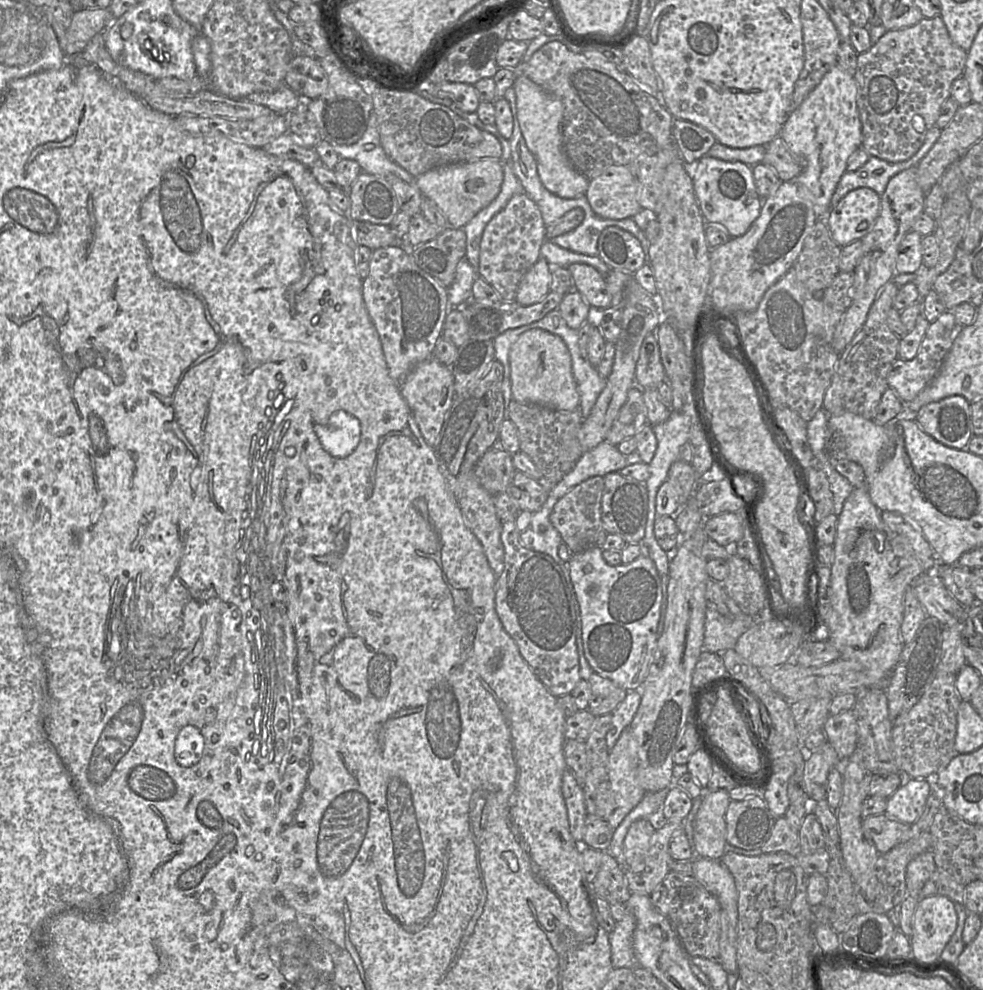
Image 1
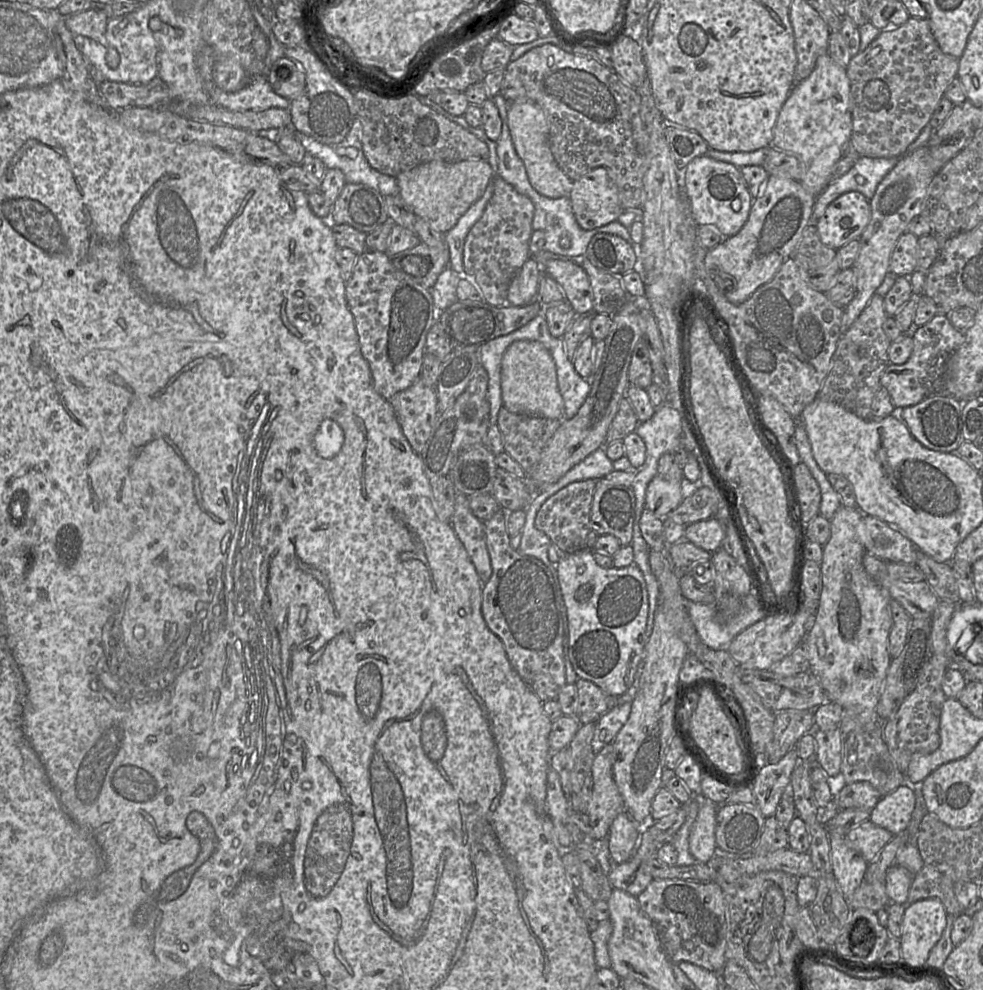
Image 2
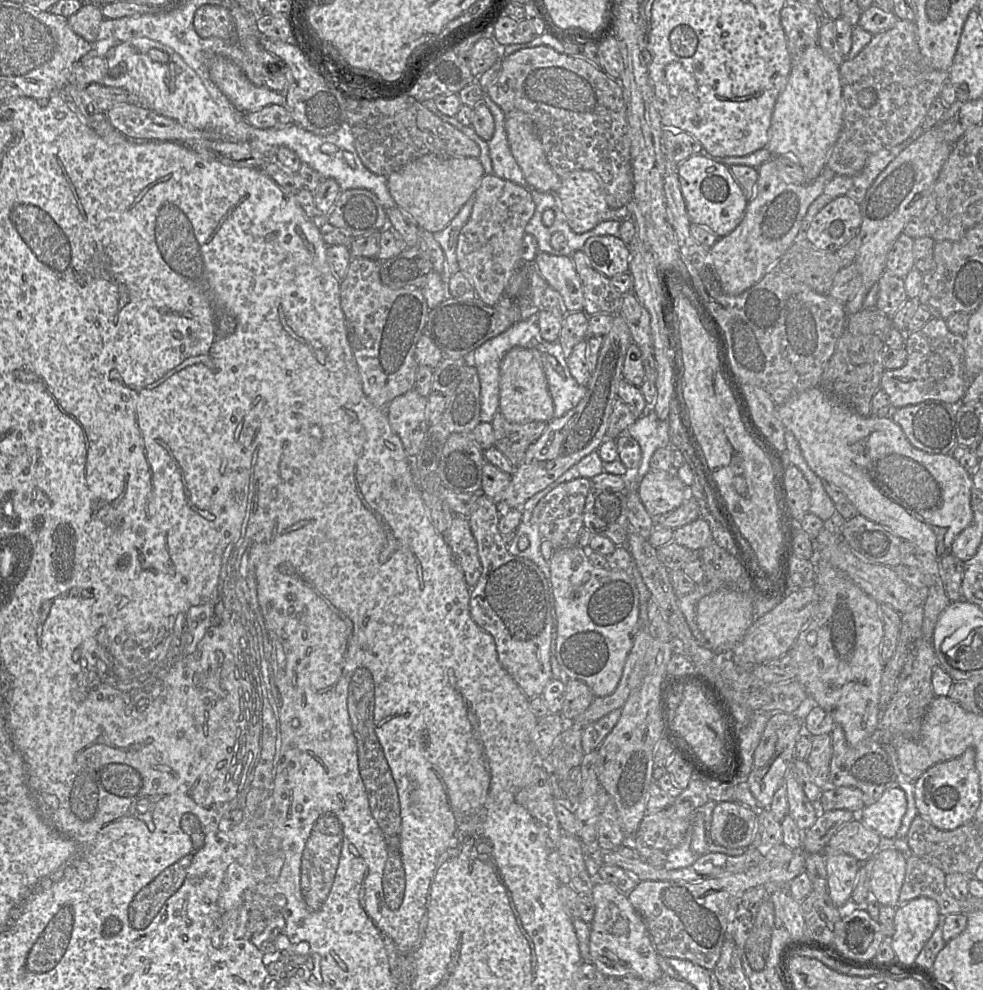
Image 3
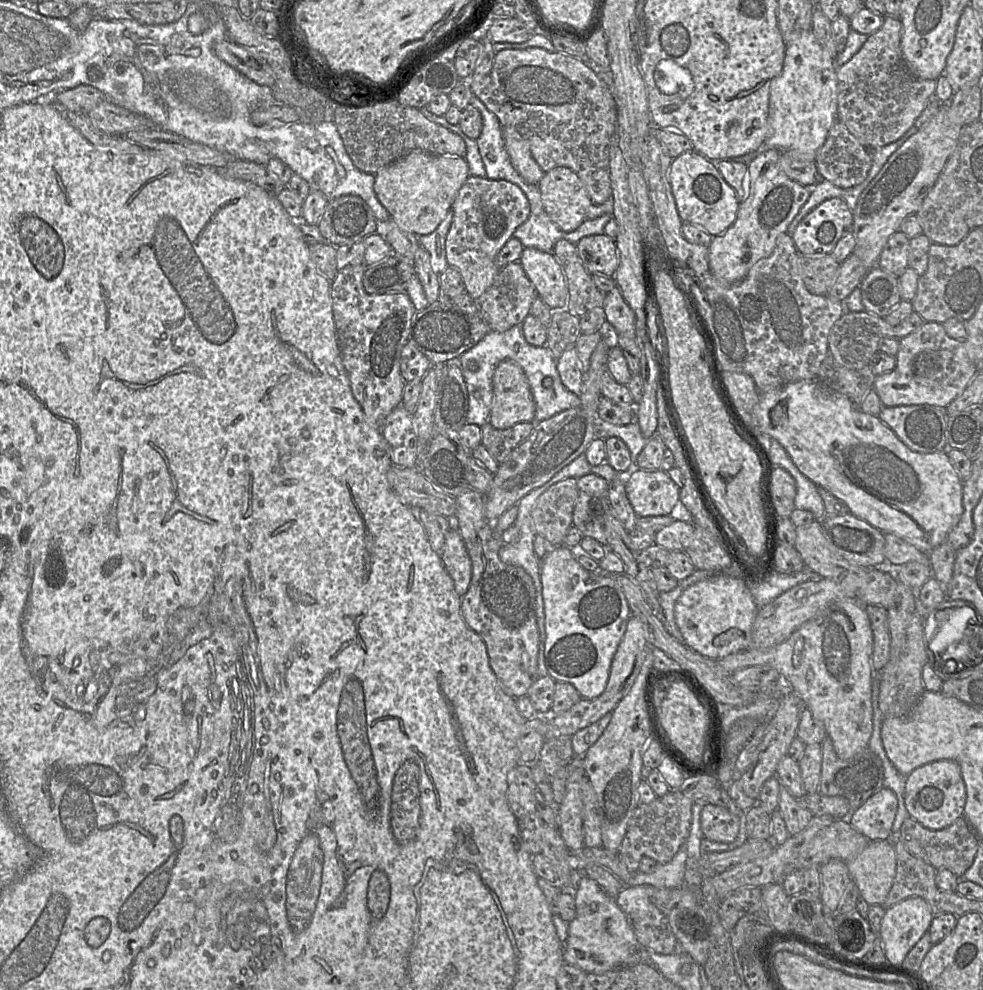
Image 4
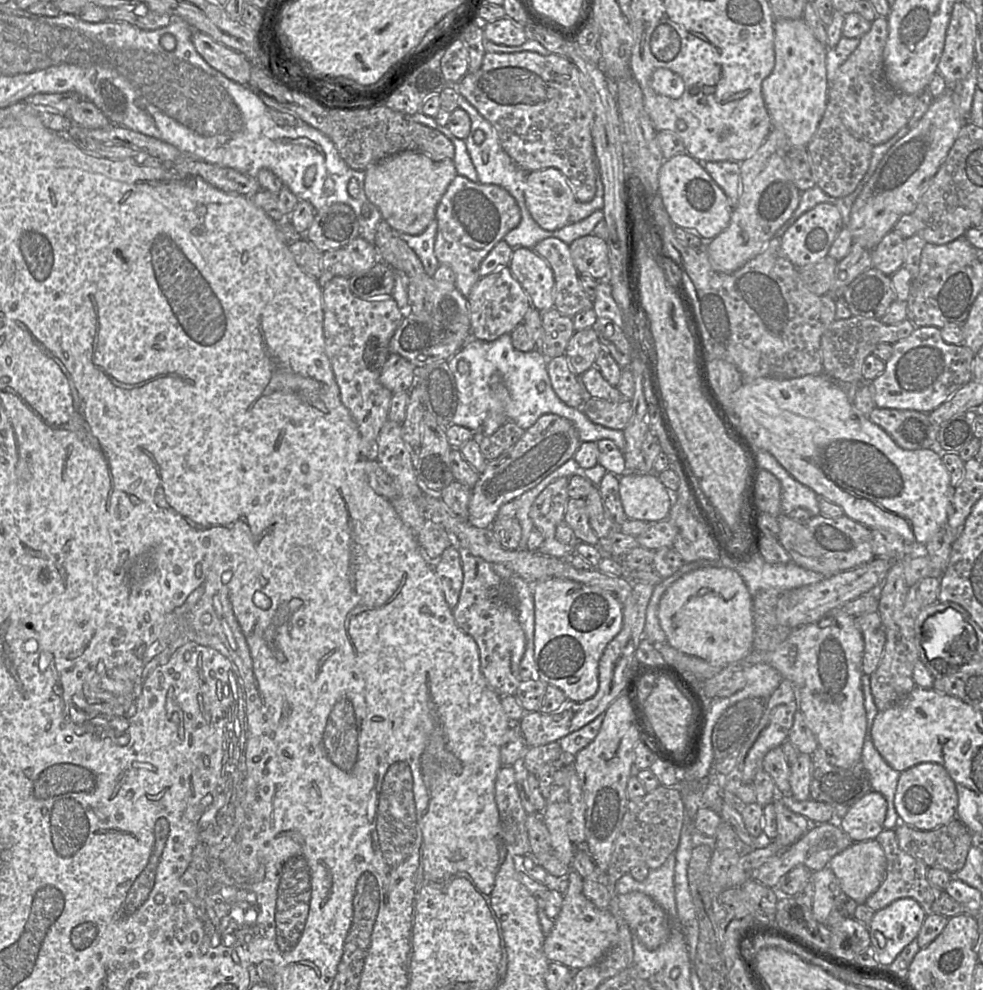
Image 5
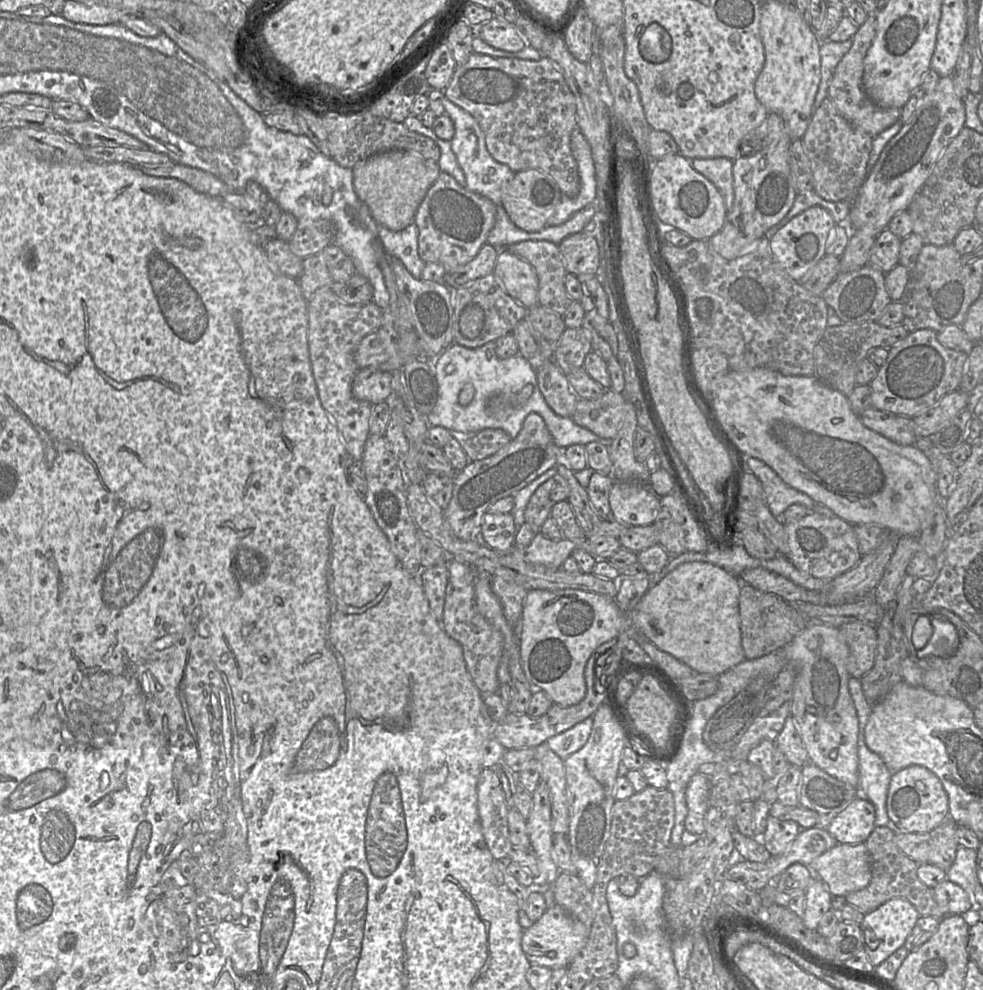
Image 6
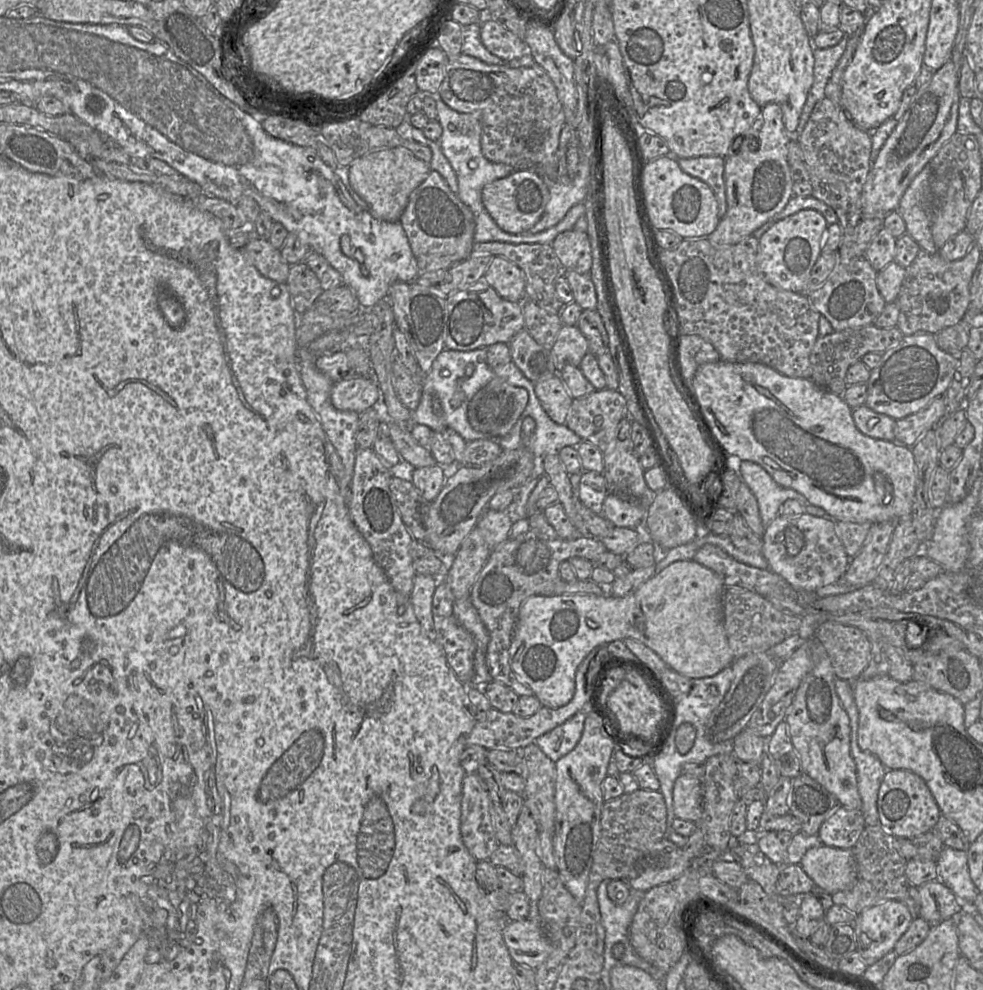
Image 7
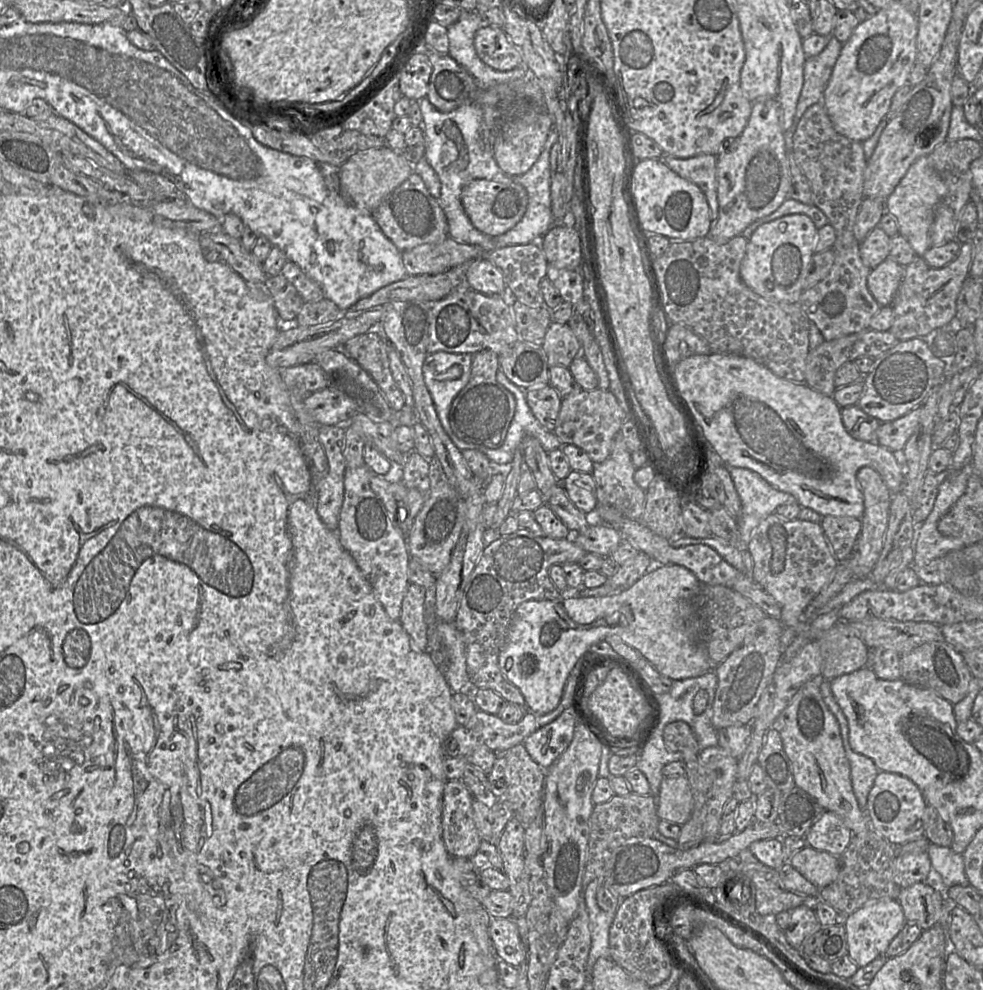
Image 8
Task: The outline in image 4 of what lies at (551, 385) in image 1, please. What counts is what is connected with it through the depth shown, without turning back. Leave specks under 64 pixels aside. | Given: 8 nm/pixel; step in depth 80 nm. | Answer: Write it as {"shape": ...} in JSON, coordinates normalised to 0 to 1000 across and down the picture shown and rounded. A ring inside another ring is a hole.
{"shape":[[[523,364],[508,367],[502,379],[502,406],[496,427],[514,433],[544,421],[544,405],[537,383]]]}

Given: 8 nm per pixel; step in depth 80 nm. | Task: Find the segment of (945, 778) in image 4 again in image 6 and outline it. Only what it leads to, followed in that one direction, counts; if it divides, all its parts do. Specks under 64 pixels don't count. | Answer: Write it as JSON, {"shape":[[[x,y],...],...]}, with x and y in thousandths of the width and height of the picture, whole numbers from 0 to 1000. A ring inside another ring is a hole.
{"shape":[[[925,774],[908,781],[901,820],[910,841],[943,841],[965,827],[965,809],[956,787],[939,774]]]}

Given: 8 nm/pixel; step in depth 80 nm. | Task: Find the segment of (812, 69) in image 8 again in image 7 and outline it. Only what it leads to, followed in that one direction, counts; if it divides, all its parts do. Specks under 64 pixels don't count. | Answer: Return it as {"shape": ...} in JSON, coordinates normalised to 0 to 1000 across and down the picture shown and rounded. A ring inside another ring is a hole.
{"shape":[[[859,36],[852,44],[843,48],[827,48],[829,60],[827,70],[828,80],[817,107],[811,130],[809,133],[803,134],[804,141],[812,141],[813,136],[823,121],[828,107],[837,99],[841,99],[839,97],[840,86],[862,47],[863,38],[863,36]]]}

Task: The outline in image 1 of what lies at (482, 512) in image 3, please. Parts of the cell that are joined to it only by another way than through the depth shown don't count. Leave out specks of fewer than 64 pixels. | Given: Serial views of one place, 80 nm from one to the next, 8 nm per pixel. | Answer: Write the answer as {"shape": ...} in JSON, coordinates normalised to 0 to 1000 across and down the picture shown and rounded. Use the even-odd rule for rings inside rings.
{"shape":[[[523,526],[512,528],[510,547],[513,555],[513,570],[504,588],[504,616],[513,635],[524,647],[529,661],[544,682],[563,703],[571,704],[581,700],[592,687],[589,661],[591,612],[580,585],[577,567],[533,553],[528,547],[529,538]]]}

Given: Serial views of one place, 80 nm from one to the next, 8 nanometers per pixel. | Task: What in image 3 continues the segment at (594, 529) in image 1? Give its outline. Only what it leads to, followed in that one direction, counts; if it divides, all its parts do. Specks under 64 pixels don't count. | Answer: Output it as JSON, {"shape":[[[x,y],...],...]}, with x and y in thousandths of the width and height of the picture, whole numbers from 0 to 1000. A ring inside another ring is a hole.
{"shape":[[[587,483],[574,487],[556,498],[542,515],[540,529],[550,543],[558,546],[565,555],[587,552],[589,538],[594,532],[593,516],[600,494],[600,484]]]}

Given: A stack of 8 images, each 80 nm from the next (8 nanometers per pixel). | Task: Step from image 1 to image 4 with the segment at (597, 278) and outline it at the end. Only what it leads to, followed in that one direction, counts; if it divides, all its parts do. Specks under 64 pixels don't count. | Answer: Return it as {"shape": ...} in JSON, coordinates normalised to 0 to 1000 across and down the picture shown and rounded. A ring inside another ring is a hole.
{"shape":[[[534,251],[527,265],[543,288],[547,301],[564,313],[577,315],[577,284],[564,258],[548,252]]]}

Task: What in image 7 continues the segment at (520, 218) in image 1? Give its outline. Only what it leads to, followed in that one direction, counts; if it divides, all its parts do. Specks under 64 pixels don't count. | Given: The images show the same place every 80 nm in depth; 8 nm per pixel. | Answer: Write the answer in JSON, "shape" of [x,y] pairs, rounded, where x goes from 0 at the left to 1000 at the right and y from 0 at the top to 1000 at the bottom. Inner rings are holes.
{"shape":[[[438,172],[436,178],[420,192],[406,224],[414,237],[418,254],[422,260],[436,257],[460,259],[463,265],[474,263],[480,256],[483,234],[483,220],[480,212],[461,194],[454,182],[444,173]]]}

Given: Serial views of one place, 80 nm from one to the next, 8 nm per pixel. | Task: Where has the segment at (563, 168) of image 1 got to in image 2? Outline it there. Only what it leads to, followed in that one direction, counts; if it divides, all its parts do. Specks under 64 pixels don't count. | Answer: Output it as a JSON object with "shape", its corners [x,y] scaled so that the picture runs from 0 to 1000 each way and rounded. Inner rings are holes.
{"shape":[[[541,102],[518,103],[516,124],[524,152],[534,167],[542,190],[558,200],[578,198],[584,182],[573,174],[563,158],[558,143],[560,127],[553,111]]]}

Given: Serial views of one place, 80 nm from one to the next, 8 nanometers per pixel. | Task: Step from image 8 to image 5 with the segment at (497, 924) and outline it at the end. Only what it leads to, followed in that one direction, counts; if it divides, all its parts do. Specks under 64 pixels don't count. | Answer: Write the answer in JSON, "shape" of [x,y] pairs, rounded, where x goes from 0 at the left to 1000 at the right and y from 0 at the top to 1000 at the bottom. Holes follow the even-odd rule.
{"shape":[[[585,880],[578,883],[578,896],[573,903],[571,920],[564,928],[564,934],[555,943],[553,963],[561,973],[570,973],[589,980],[607,973],[627,954],[630,934],[625,924],[617,918],[608,917],[593,902],[593,887]]]}

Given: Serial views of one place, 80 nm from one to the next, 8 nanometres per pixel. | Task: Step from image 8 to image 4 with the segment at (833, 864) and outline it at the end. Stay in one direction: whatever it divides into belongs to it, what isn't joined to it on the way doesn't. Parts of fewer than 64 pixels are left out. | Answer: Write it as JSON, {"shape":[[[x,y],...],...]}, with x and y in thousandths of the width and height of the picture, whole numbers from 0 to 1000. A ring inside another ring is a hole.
{"shape":[[[888,848],[868,868],[862,869],[867,891],[884,914],[897,914],[911,884],[911,862],[904,848]]]}

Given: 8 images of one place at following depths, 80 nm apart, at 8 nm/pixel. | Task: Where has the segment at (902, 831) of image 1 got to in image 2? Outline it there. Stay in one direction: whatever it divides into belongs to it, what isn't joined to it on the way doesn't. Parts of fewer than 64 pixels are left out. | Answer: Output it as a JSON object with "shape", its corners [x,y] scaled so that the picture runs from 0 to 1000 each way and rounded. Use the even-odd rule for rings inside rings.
{"shape":[[[884,828],[863,837],[860,842],[862,855],[875,863],[883,872],[887,871],[908,846],[906,840]]]}

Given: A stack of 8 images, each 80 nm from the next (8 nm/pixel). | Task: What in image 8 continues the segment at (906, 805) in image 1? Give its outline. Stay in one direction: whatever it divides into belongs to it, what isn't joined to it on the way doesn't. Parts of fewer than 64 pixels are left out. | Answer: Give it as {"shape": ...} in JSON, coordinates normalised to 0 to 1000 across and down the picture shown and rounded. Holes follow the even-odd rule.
{"shape":[[[840,819],[818,844],[821,855],[856,865],[869,842],[849,821]]]}

